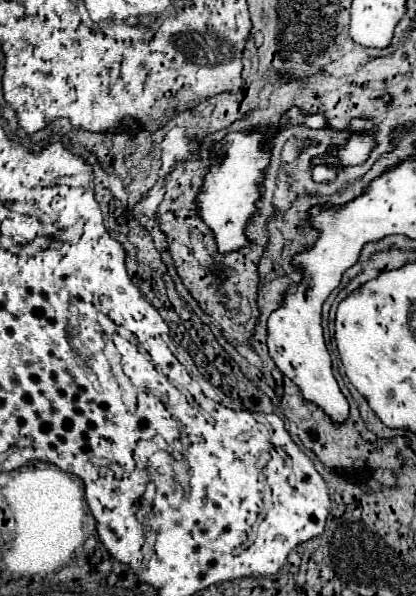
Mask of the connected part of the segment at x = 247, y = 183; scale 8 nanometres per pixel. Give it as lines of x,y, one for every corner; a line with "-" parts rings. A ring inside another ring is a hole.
263,130
251,132
229,132
221,142
213,144
211,166
203,178
197,194
197,212
209,230
215,234
219,254
229,254
231,250
241,250
251,242
245,234
249,220
259,212
257,200
261,200
261,184
265,180
265,170
271,164
271,148
263,148
271,134

